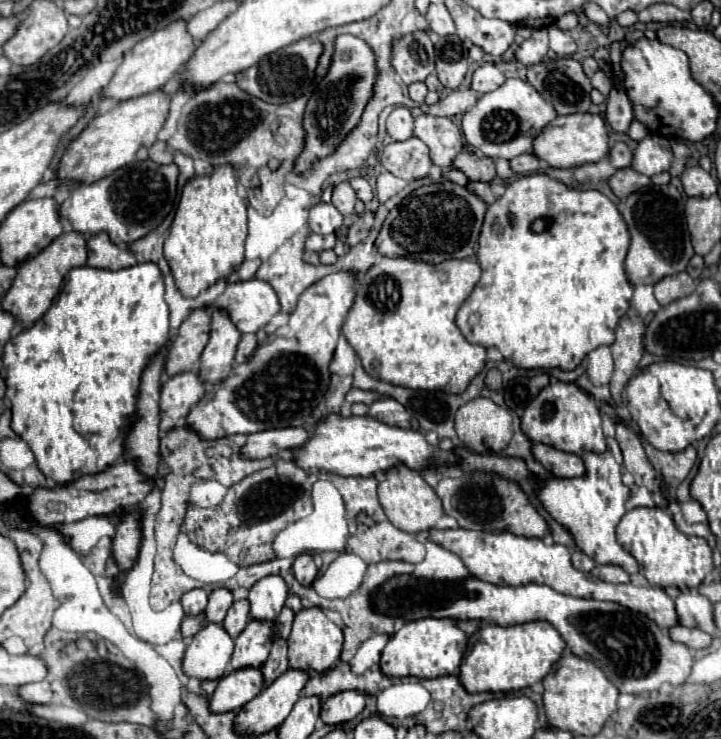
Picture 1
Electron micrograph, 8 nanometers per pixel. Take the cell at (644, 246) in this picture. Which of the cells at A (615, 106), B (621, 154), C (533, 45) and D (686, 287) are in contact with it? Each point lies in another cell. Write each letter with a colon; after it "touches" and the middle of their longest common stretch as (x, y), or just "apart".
A: apart
B: apart
C: apart
D: touches (668, 276)

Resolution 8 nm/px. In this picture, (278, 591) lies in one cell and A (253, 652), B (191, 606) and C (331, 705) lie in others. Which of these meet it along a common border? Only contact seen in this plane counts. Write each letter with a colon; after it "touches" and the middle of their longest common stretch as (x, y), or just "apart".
A: touches (261, 621)
B: apart
C: apart

